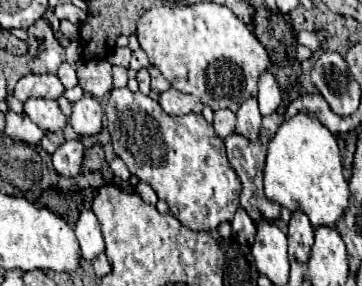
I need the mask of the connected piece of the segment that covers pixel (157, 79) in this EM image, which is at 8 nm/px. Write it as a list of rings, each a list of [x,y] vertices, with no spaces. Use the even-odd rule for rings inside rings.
[[[150,67],[150,77],[152,77],[152,89],[162,93],[162,91],[168,91],[170,89],[170,83],[166,81],[166,77],[156,69],[156,67]]]

